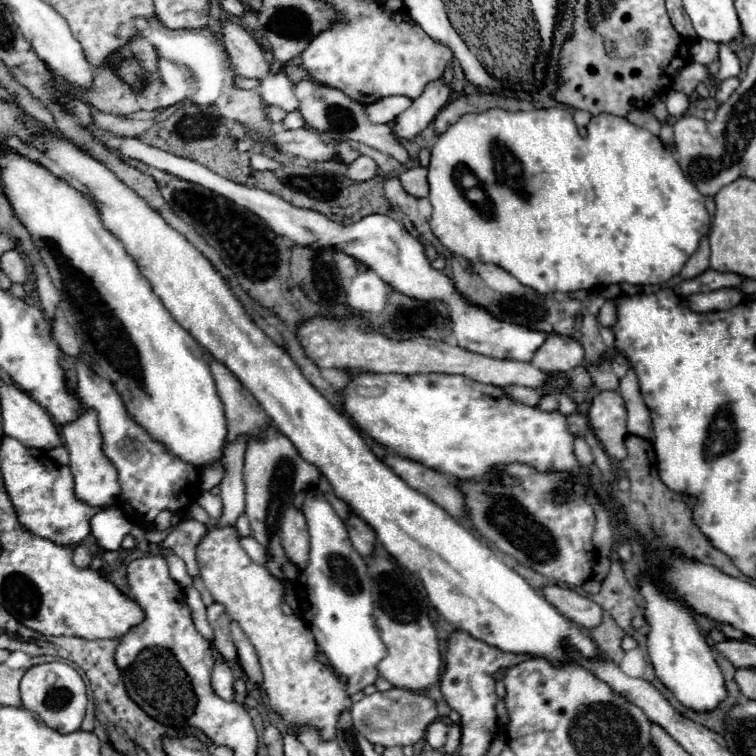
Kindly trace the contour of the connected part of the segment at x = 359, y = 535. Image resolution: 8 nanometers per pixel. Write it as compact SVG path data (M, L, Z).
M350 512L350 516L346 518L346 528L348 528L348 534L350 534L352 546L358 550L358 554L362 558L370 558L372 548L374 548L374 540L376 540L374 530L354 512Z

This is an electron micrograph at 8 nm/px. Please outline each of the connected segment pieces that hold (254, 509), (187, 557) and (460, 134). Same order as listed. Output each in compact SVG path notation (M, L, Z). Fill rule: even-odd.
M268 426L260 438L250 438L246 446L246 458L244 458L244 488L246 488L246 516L252 526L252 536L268 550L270 562L266 568L280 580L284 580L282 564L286 564L286 554L280 544L280 522L284 516L282 506L290 506L294 500L294 494L298 490L306 490L316 486L320 478L320 470L306 462L298 452L296 446L280 434L274 426Z
M184 518L184 520L180 520L180 524L172 532L168 532L168 536L162 540L160 546L178 554L186 562L190 576L198 576L200 570L194 560L194 548L202 540L206 530L208 530L206 524L196 522L192 518Z
M500 108L482 112L482 114L468 114L462 116L448 132L440 134L430 158L428 168L428 182L430 182L430 202L434 206L434 214L430 218L432 232L436 238L452 250L452 254L464 256L470 262L486 262L496 264L510 272L520 284L536 290L538 294L550 294L550 292L576 292L576 290L590 290L594 286L608 286L608 284L636 284L636 286L656 286L668 282L672 276L676 276L686 260L696 252L698 242L704 234L708 234L710 228L710 216L704 206L704 196L698 192L698 188L684 176L682 168L674 160L672 152L662 146L658 136L650 134L644 128L638 128L630 124L626 118L618 116L594 116L588 124L588 136L582 138L578 132L572 114L564 108L548 108L548 110L532 110L532 112L506 112ZM458 172L470 172L478 180L478 188L484 192L482 202L470 202L464 196L464 190L458 186Z

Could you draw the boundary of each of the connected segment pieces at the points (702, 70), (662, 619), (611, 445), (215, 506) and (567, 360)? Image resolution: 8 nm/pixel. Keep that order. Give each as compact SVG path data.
M688 64L688 66L684 66L678 72L678 76L674 80L674 90L690 94L700 82L710 84L710 72L708 72L708 68L702 66L702 64Z
M642 576L640 596L644 598L644 616L650 624L648 632L648 654L654 664L656 676L666 684L666 688L688 708L712 710L726 698L724 676L714 660L714 652L700 634L694 614L678 600L662 594L656 584Z
M598 392L588 410L590 426L608 456L626 458L626 408L618 392Z
M200 492L198 504L208 512L208 516L212 520L218 520L222 516L222 500L220 500L220 496L214 496L210 492Z
M550 334L530 364L542 372L570 372L584 362L584 348L576 338Z

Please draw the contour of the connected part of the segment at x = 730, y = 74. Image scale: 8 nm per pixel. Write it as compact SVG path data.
M720 44L720 70L718 70L718 80L726 80L726 78L734 78L740 74L740 60L738 56L730 50L728 44Z

